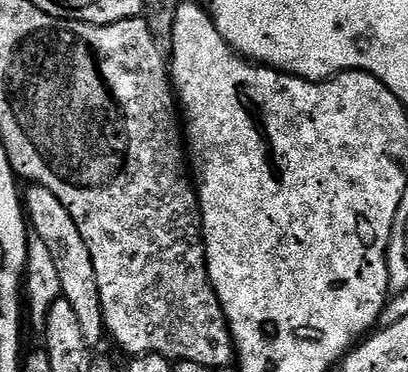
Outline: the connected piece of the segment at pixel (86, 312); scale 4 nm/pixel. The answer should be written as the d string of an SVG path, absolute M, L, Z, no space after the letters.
M36 185L30 186L23 195L23 207L28 220L31 222L32 230L43 237L43 242L47 245L47 250L55 260L55 265L59 269L59 285L64 299L71 301L72 307L79 320L83 341L91 349L97 349L101 343L101 338L106 338L105 318L101 308L101 298L99 297L99 285L95 277L95 265L91 261L91 253L87 249L87 241L79 233L79 225L67 213L67 208L60 203L59 197L51 193L51 189L43 189Z

